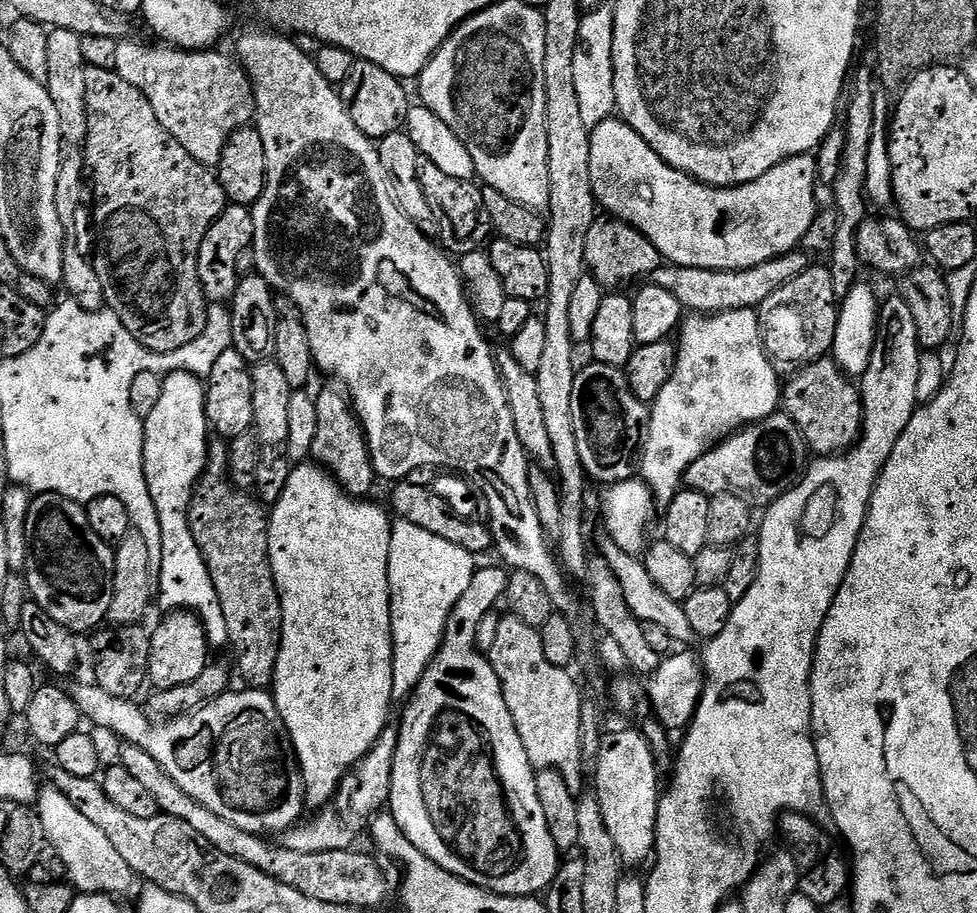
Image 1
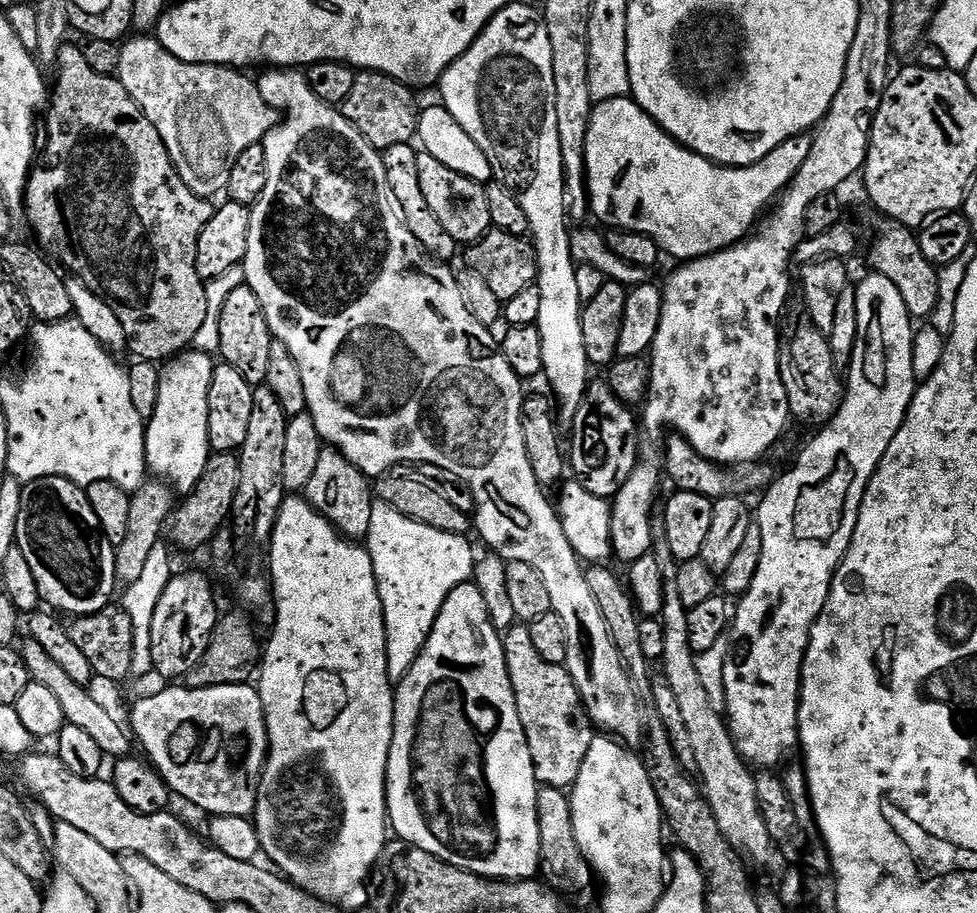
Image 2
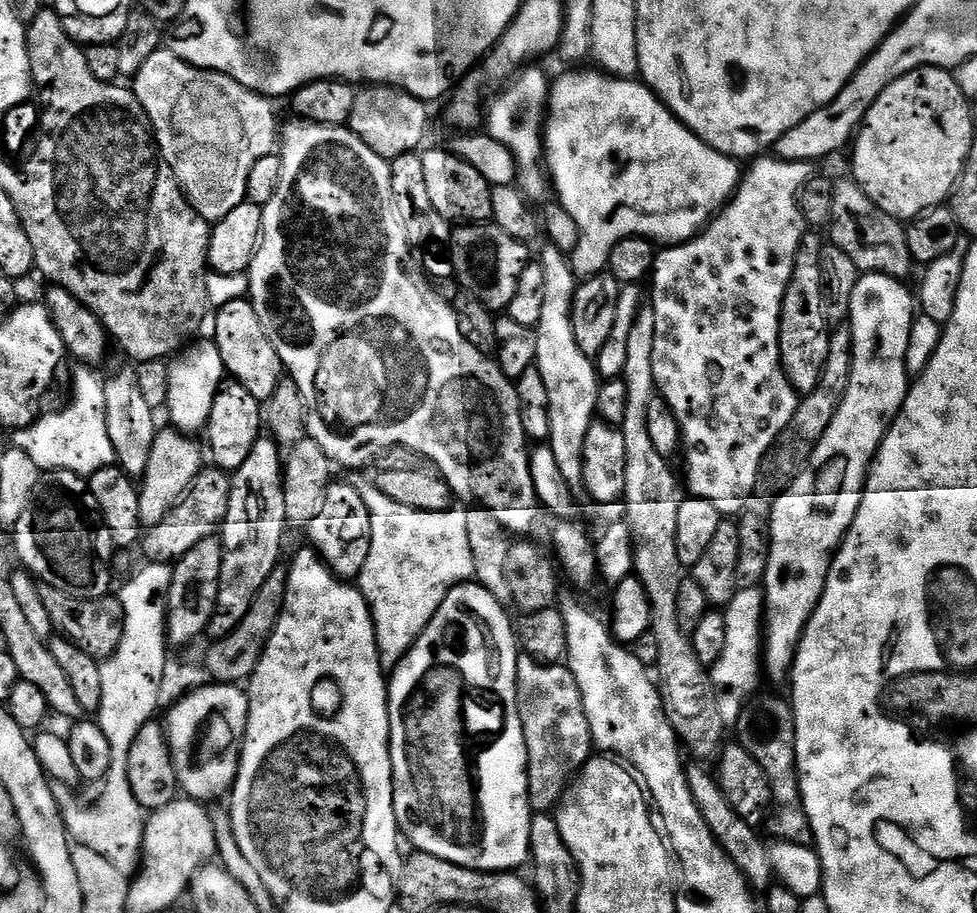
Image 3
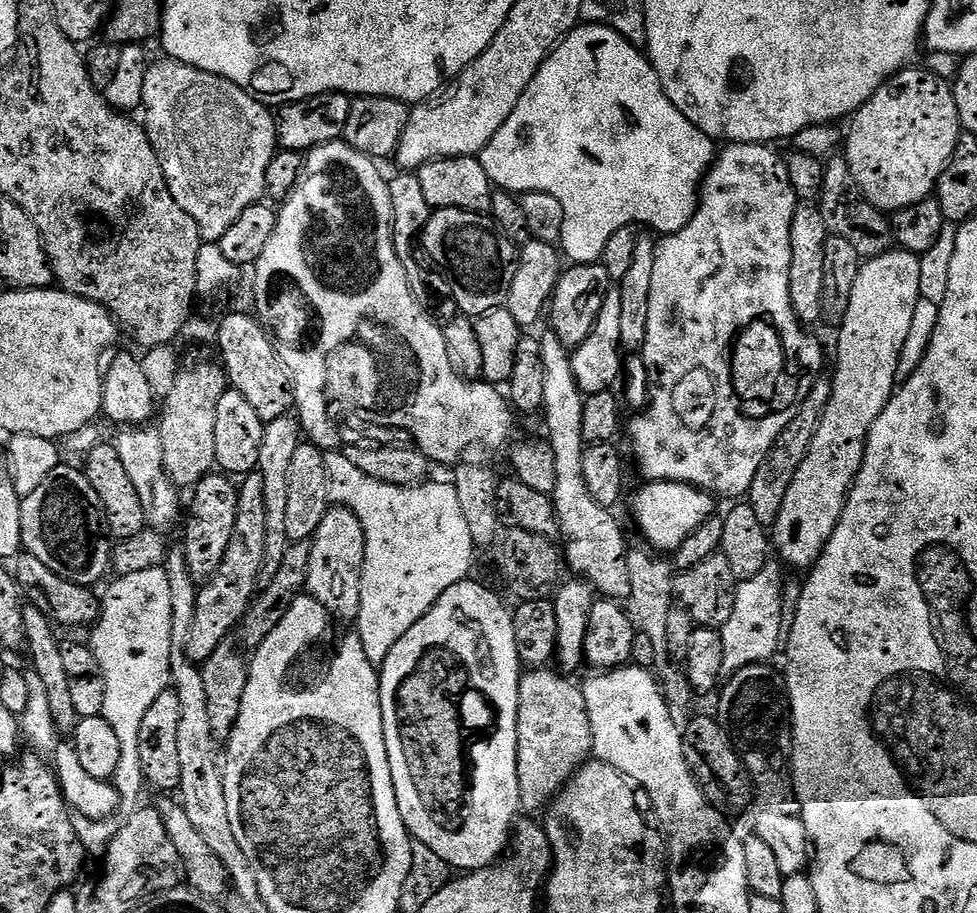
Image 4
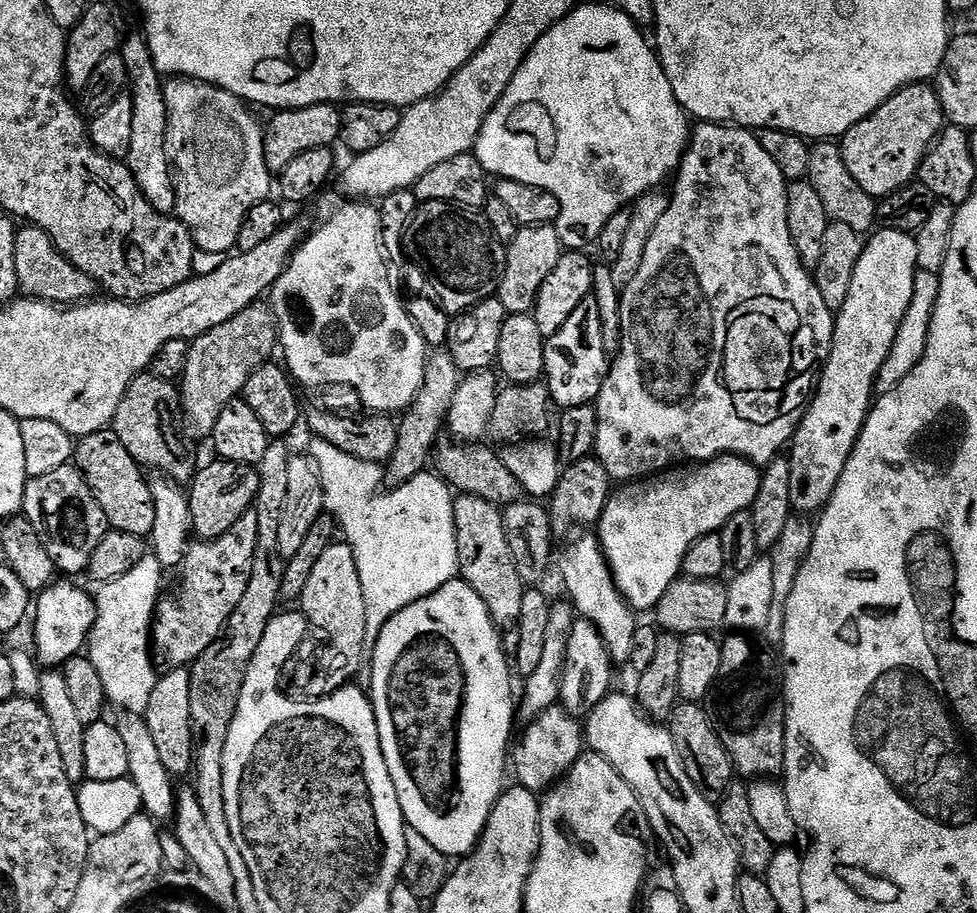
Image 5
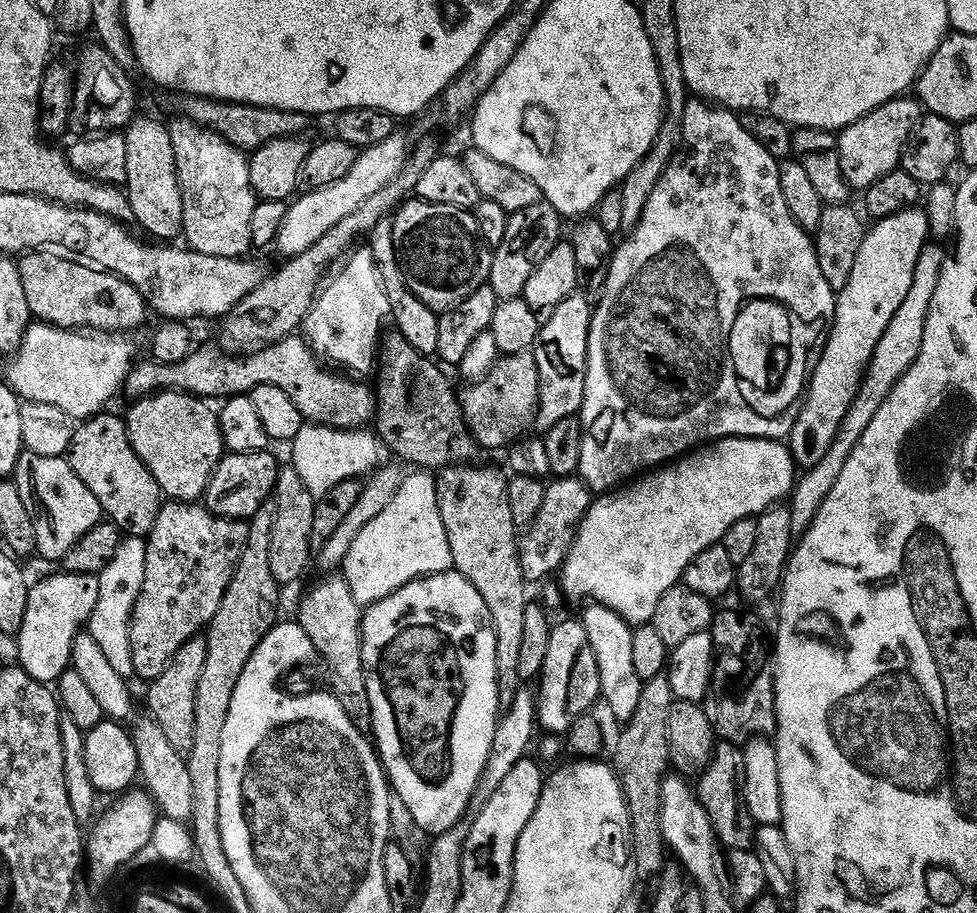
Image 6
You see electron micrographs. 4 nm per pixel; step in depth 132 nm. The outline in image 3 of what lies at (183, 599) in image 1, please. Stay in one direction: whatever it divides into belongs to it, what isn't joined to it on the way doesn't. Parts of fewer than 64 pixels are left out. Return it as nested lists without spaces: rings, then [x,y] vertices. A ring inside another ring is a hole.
[[[197,339],[189,343],[179,354],[171,357],[170,394],[166,405],[166,413],[171,427],[185,433],[197,434],[205,431],[210,418],[210,406],[214,406],[214,394],[218,394],[221,384],[226,379],[222,354],[218,350],[215,339]]]

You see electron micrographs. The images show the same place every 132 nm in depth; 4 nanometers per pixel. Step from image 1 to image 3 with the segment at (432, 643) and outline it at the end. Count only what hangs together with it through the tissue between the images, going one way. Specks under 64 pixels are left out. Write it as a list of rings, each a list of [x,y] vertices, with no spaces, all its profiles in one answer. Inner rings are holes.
[[[364,474],[353,475],[356,477],[351,477],[350,483],[356,487],[358,494],[362,494],[362,502],[366,502],[366,510],[370,510],[370,530],[372,531],[372,537],[370,538],[370,558],[366,562],[366,566],[360,571],[358,587],[360,593],[366,598],[368,607],[372,609],[372,621],[376,624],[376,641],[378,642],[380,667],[385,670],[391,670],[396,668],[402,657],[412,649],[414,642],[422,634],[422,630],[426,630],[430,618],[434,618],[434,614],[442,606],[448,589],[473,579],[474,558],[470,558],[470,537],[466,534],[466,511],[463,507],[453,506],[444,512],[423,512],[417,508],[402,506],[402,502],[394,502],[390,498],[386,498],[386,494],[382,494],[382,490],[377,488],[369,477],[367,480],[366,477],[360,475]]]

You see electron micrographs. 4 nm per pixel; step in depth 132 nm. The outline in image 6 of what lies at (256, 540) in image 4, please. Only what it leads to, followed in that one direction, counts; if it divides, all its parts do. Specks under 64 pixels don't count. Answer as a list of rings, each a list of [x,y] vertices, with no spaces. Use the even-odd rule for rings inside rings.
[[[168,502],[161,507],[158,522],[154,522],[154,530],[146,539],[146,578],[132,611],[130,658],[134,658],[135,675],[141,676],[144,682],[151,682],[166,674],[166,666],[170,666],[174,654],[178,654],[186,642],[201,635],[218,614],[218,606],[222,606],[222,598],[248,544],[248,524],[216,516],[200,502]]]

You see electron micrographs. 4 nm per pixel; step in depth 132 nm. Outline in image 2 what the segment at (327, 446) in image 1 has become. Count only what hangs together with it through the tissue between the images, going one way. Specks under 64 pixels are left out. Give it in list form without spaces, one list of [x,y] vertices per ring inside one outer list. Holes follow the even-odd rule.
[[[328,446],[320,453],[320,461],[306,489],[306,499],[321,512],[341,536],[360,542],[370,530],[370,514],[374,503],[374,488],[369,477],[359,472],[341,452]]]

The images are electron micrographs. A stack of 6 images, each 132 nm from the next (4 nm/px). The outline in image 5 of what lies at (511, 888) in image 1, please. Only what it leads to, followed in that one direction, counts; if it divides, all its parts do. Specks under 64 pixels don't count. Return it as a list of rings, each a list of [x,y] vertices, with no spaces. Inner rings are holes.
[[[459,578],[451,580],[449,584],[444,584],[438,590],[434,590],[434,594],[398,610],[398,614],[394,614],[394,618],[390,618],[386,622],[386,626],[382,626],[375,644],[370,648],[370,668],[371,664],[370,699],[372,709],[376,715],[382,754],[386,758],[386,766],[390,770],[394,790],[398,790],[398,802],[402,806],[405,825],[418,830],[418,833],[422,834],[422,837],[426,838],[426,841],[430,842],[435,849],[440,850],[444,856],[463,858],[480,843],[480,836],[484,833],[486,822],[494,810],[496,799],[500,797],[500,793],[505,787],[504,768],[506,772],[506,765],[510,760],[510,745],[514,740],[512,719],[515,721],[518,716],[518,704],[514,696],[512,700],[514,672],[510,667],[509,657],[504,651],[502,637],[496,630],[495,622],[490,618],[486,602],[482,602],[482,598],[478,598],[478,594],[474,594],[471,586],[465,584],[463,580]]]

